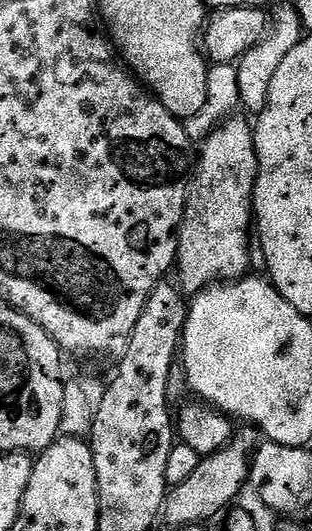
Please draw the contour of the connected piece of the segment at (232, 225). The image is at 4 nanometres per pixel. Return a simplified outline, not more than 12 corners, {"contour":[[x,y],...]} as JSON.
{"contour":[[251,122],[213,129],[186,194],[177,284],[247,272]]}

